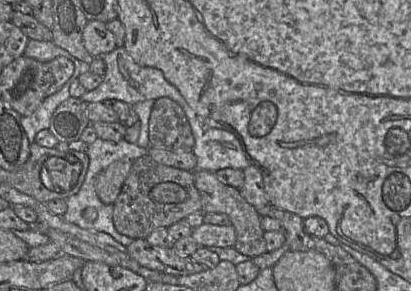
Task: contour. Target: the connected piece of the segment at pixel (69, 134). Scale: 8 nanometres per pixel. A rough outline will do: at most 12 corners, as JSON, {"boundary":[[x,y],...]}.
{"boundary":[[71,96],[58,105],[49,130],[59,142],[80,139],[87,105]]}

